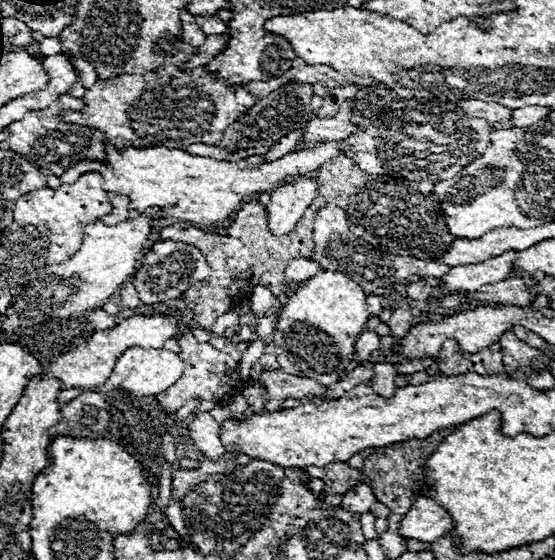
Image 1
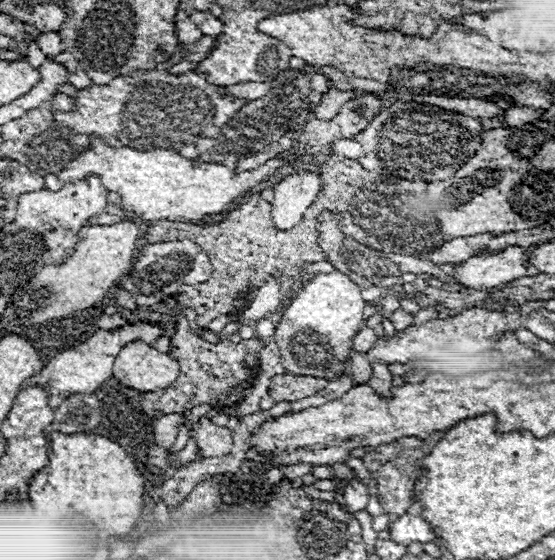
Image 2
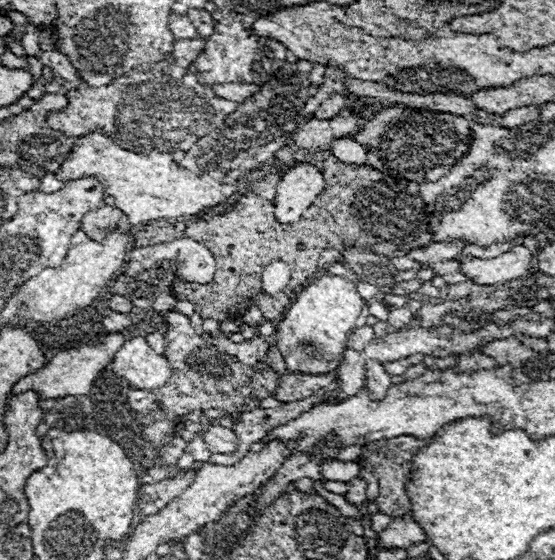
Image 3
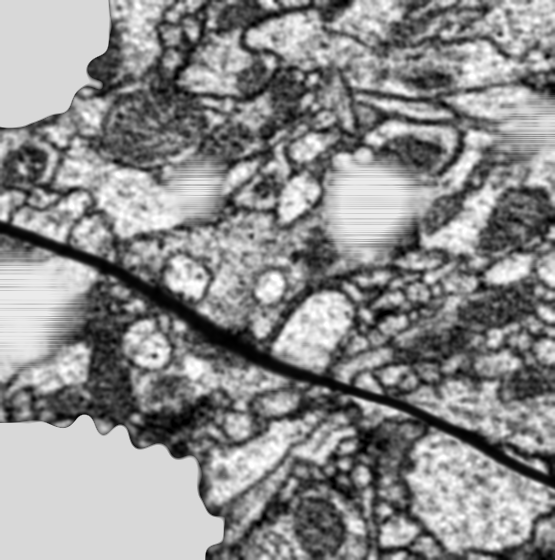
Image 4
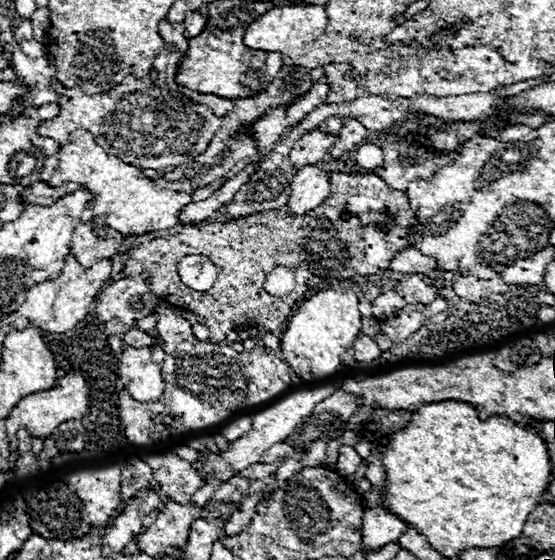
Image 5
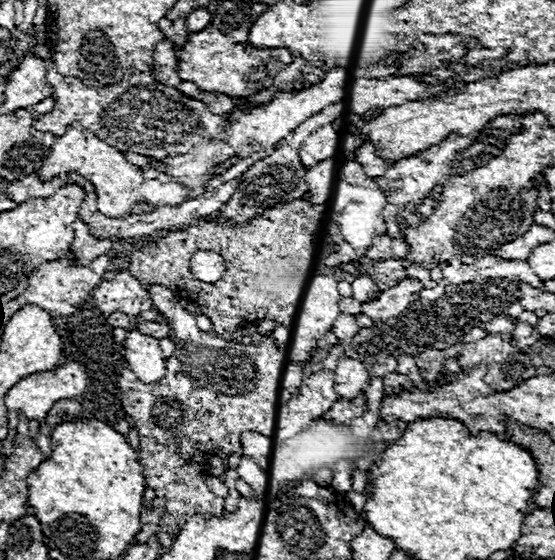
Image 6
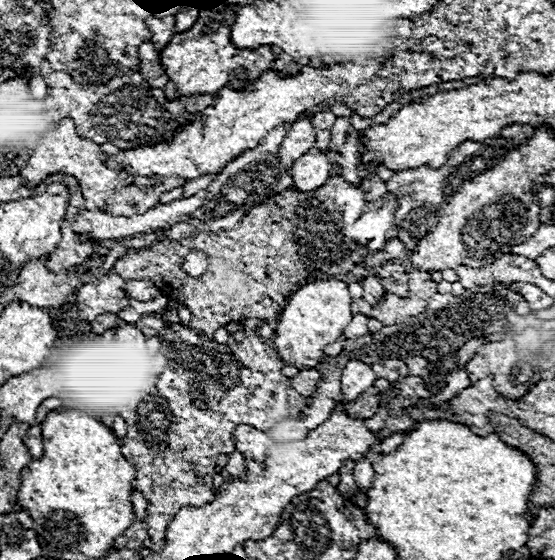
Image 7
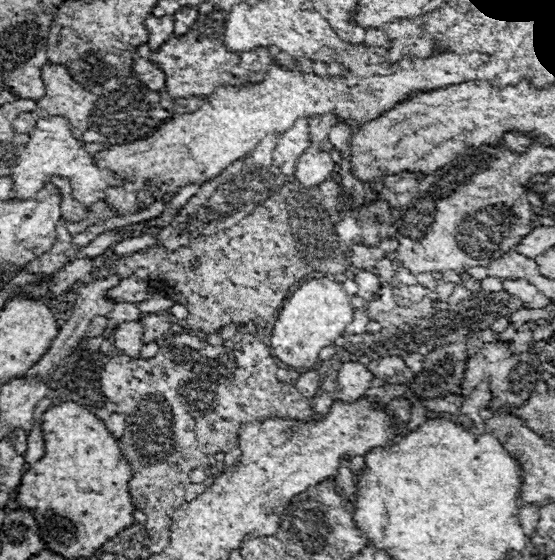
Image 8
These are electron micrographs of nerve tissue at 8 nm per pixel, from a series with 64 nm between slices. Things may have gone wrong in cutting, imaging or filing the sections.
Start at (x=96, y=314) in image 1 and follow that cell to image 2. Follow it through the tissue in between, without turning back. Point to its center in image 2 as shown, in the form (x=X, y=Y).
(x=113, y=322)

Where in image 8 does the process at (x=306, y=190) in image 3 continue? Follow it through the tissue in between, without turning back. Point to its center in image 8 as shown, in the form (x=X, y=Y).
(x=315, y=167)

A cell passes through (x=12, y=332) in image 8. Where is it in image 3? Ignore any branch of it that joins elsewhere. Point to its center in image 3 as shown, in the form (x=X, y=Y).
(x=16, y=354)

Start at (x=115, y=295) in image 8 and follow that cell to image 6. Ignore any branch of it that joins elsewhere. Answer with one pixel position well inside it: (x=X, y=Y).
(x=215, y=390)

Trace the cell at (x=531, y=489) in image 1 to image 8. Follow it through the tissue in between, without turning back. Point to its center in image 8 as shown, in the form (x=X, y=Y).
(x=442, y=502)

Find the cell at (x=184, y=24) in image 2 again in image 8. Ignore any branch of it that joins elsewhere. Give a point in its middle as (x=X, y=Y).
(x=160, y=30)

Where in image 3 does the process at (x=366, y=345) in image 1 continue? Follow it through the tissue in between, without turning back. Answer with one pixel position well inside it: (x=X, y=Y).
(x=359, y=339)

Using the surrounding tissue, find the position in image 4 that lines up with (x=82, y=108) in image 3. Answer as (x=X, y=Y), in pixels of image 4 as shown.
(x=77, y=119)

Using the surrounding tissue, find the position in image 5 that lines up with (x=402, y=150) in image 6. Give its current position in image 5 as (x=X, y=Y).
(x=420, y=164)

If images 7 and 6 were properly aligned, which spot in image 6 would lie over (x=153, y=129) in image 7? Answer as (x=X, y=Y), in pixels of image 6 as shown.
(x=162, y=131)

